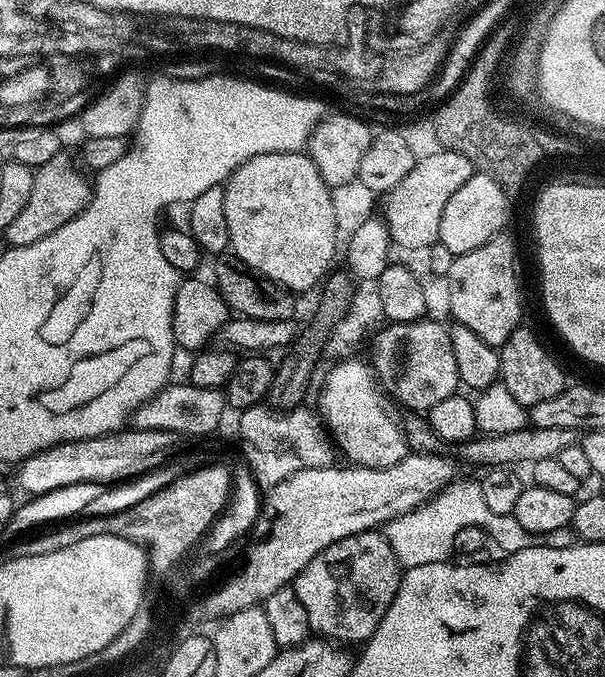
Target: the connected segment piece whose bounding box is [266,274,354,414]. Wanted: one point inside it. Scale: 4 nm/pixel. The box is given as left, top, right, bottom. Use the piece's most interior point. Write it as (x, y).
(290, 379)

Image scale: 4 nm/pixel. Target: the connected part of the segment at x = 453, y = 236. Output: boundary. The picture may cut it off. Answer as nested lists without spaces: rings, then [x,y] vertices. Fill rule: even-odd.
[[[477,171],[454,194],[450,194],[450,202],[446,202],[446,210],[442,210],[440,223],[439,247],[452,252],[453,257],[466,254],[470,250],[478,250],[490,238],[501,235],[508,224],[508,196],[505,187],[484,172]]]

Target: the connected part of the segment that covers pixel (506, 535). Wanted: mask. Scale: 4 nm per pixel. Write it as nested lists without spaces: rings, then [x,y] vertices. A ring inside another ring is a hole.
[[[460,478],[453,479],[424,504],[388,520],[383,525],[382,535],[390,542],[401,569],[407,570],[414,566],[445,563],[453,555],[454,534],[458,534],[458,530],[466,530],[466,526],[478,526],[491,539],[493,536],[504,554],[530,548],[534,544],[532,533],[522,530],[516,516],[499,516],[487,508],[482,498],[482,486],[475,479]]]

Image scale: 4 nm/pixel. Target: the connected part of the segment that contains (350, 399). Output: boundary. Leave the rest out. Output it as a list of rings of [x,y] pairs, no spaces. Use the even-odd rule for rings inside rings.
[[[349,358],[335,365],[337,368],[324,380],[324,397],[320,404],[324,407],[324,416],[331,430],[352,458],[353,465],[361,468],[387,466],[392,457],[396,457],[402,450],[400,437],[405,433],[392,429],[389,413],[384,412],[383,406],[372,397],[374,376],[369,365],[355,362],[355,359]]]

